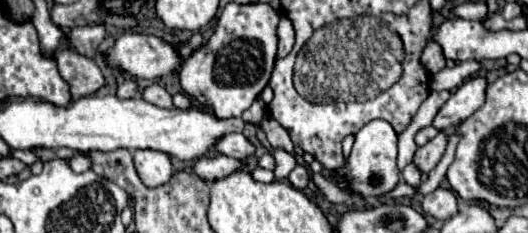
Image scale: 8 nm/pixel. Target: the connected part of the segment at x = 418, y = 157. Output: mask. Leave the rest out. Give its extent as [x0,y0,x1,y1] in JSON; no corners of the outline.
[413,132,449,174]

